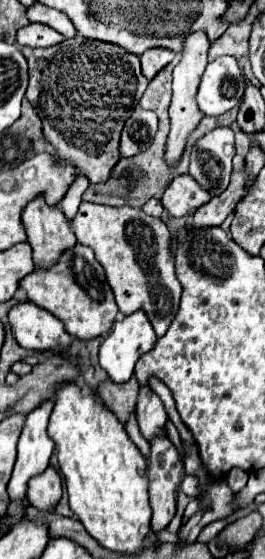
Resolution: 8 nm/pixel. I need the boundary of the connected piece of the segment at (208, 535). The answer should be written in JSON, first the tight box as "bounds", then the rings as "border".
{"bounds":[197,519,228,543],"border":[[[224,519],[217,520],[208,524],[202,529],[201,533],[197,538],[197,541],[201,543],[207,543],[215,536],[217,536],[220,531],[222,531],[227,526],[227,524],[228,523]]]}

